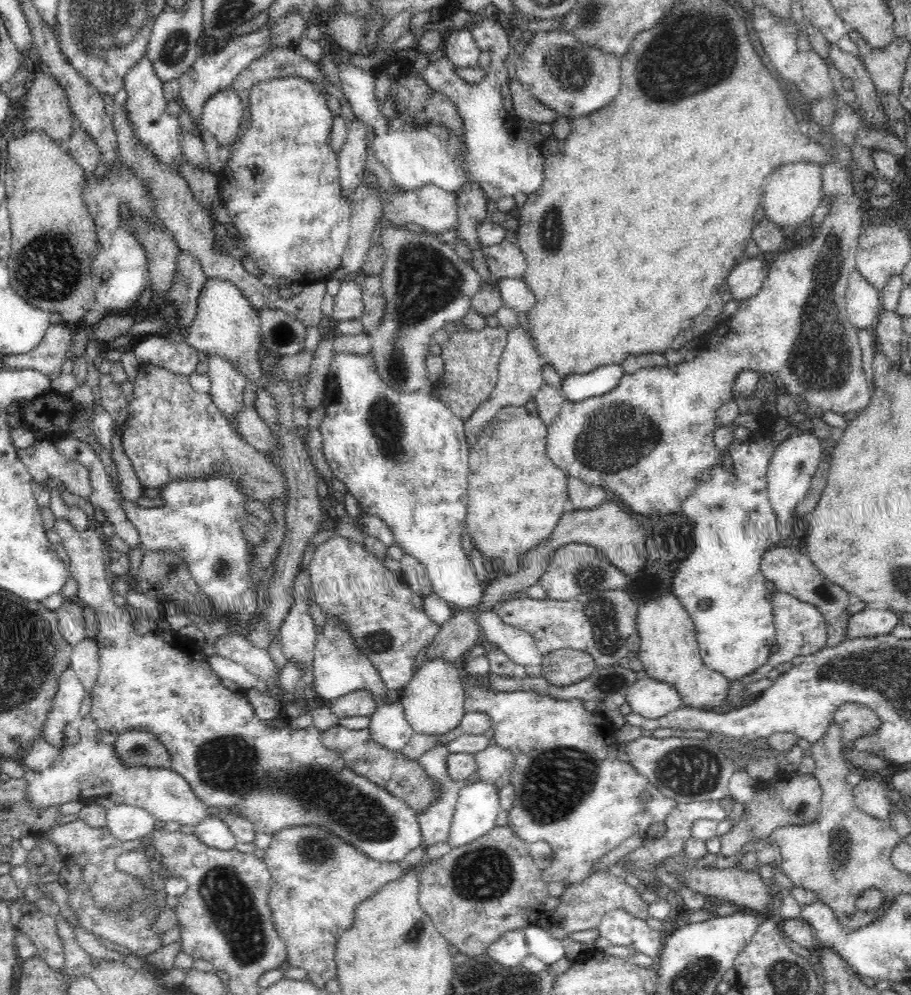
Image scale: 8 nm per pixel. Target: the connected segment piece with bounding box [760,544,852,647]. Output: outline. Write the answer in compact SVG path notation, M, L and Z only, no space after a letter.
M782 546L768 549L761 558L760 568L762 574L774 582L780 592L785 592L796 597L800 602L812 604L822 612L826 618L827 642L825 647L837 646L845 638L845 630L848 619L852 614L846 612L850 604L850 595L827 578L818 570L818 567L797 547Z

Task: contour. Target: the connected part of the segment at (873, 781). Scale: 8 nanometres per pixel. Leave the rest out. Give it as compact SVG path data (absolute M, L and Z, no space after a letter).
M867 776L853 787L857 808L880 820L888 820L891 800L887 785L876 776Z

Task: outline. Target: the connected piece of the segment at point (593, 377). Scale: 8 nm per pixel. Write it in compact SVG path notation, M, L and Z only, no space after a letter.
M609 364L592 370L589 374L568 374L562 380L560 393L565 401L583 402L588 398L604 396L619 386L624 376L622 364Z

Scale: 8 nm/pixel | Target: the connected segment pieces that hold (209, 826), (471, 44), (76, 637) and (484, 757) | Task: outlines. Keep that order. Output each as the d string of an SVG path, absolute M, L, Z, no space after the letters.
M206 815L195 826L195 835L202 845L217 850L235 850L236 843L234 835L228 825L214 815Z
M470 29L448 30L442 48L458 68L476 67L482 49Z
M71 599L56 610L60 632L72 648L87 638L82 609L83 605L78 605L77 600Z
M495 744L488 745L484 750L473 755L480 780L492 783L499 789L511 782L515 762L512 751Z

